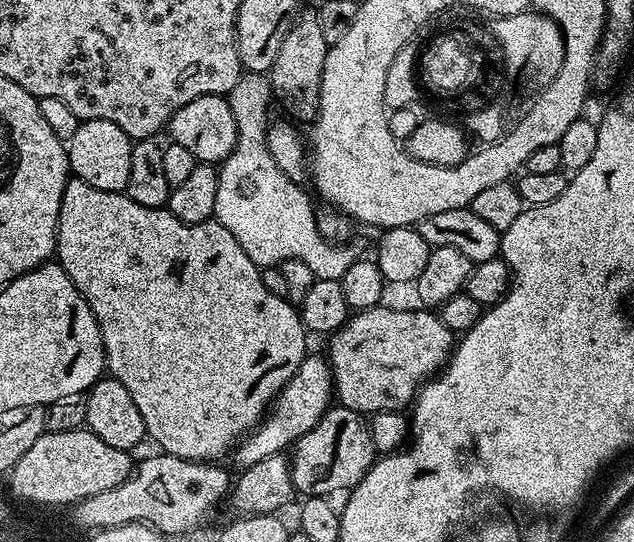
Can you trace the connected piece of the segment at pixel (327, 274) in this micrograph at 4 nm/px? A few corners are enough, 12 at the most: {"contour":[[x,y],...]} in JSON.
{"contour":[[272,81],[226,94],[238,126],[215,220],[262,270],[306,262],[338,280],[362,252],[317,209],[268,145]]}

